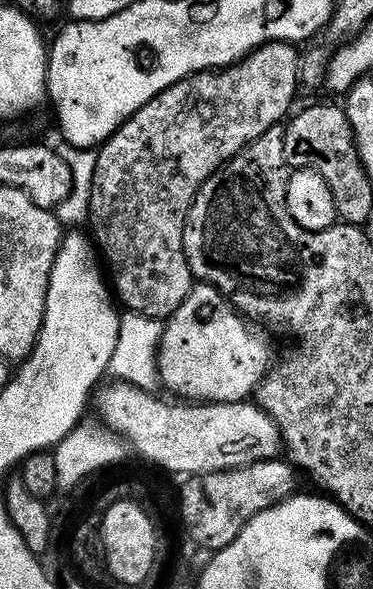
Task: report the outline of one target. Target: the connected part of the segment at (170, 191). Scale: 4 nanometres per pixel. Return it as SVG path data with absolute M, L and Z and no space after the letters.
M268 41L265 45L259 45L253 53L246 54L241 61L227 65L225 69L206 69L202 73L191 73L189 77L183 77L178 83L166 87L158 95L154 95L154 99L150 99L145 105L138 107L138 111L134 111L134 115L130 115L130 119L121 123L117 127L116 133L110 135L108 140L95 150L96 162L94 163L90 203L86 217L89 222L92 220L90 237L99 256L103 258L106 265L106 260L108 260L107 268L110 270L111 288L114 290L119 304L125 310L141 313L147 317L167 319L172 316L173 311L182 303L182 299L186 299L186 295L192 290L194 278L188 261L184 258L184 220L196 197L196 190L206 179L210 179L210 175L214 175L214 171L218 171L231 157L238 155L238 151L242 151L250 143L254 143L254 139L258 139L258 135L262 135L262 131L270 131L270 127L281 124L289 116L290 110L293 108L292 100L295 99L296 93L298 94L300 83L298 71L300 70L301 54L298 49L296 53L296 49L295 44L286 41Z

